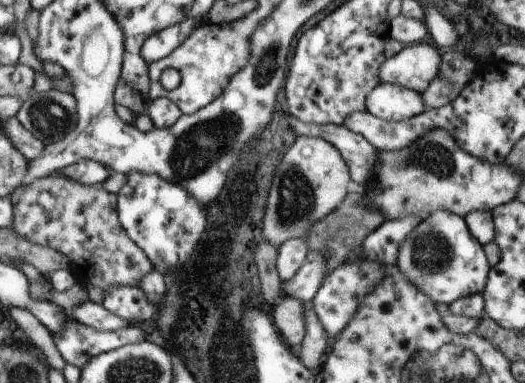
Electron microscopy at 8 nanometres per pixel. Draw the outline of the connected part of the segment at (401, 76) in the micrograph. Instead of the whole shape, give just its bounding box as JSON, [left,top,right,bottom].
[380,44,442,93]

